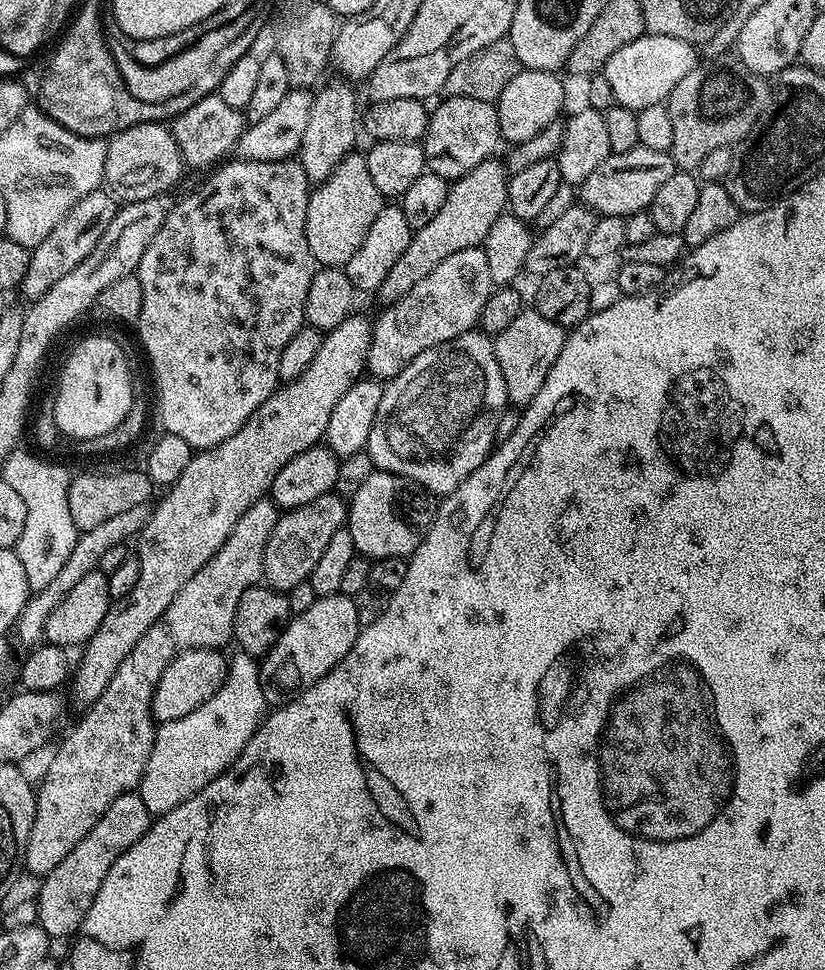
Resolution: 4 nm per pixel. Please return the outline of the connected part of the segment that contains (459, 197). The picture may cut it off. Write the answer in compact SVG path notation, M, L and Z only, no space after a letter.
M489 158L474 166L470 174L451 181L442 210L438 210L437 216L426 222L426 226L413 231L410 246L406 246L402 258L398 258L398 262L394 262L390 269L390 274L386 274L386 282L382 282L380 289L374 293L375 299L380 299L384 306L393 304L410 294L410 290L414 290L414 286L418 286L418 282L422 282L422 278L426 278L426 274L430 274L430 270L438 266L438 262L446 262L450 254L481 247L486 234L490 234L490 226L494 226L494 222L505 215L509 175L507 167L501 161L499 164L496 158Z

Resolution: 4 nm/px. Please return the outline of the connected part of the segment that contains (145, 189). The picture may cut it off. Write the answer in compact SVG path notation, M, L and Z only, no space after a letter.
M163 123L139 124L130 130L122 130L111 137L107 145L104 184L113 196L129 204L168 194L179 182L180 175L186 172L180 147Z

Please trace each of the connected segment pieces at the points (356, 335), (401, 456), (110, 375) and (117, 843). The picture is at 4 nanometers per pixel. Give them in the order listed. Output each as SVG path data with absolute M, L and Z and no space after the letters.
M347 316L337 328L324 336L322 346L318 346L318 355L314 362L310 362L310 366L306 366L305 372L298 374L298 378L281 383L276 392L270 394L270 398L266 398L266 402L262 402L254 414L250 414L248 421L230 438L226 438L226 442L197 451L193 455L190 466L182 470L182 478L174 481L165 491L168 493L164 501L157 508L151 509L144 531L138 537L140 573L134 590L130 590L128 596L109 607L106 618L102 618L102 626L98 626L96 633L83 645L80 665L77 668L75 665L70 676L72 696L78 703L91 706L100 697L102 690L110 686L114 670L122 666L122 658L126 658L126 654L138 646L138 638L142 638L142 634L146 634L146 630L150 630L150 626L162 618L166 606L174 602L178 590L182 590L182 586L186 586L186 582L190 582L190 578L194 578L194 574L198 574L198 570L202 570L202 566L206 566L206 562L218 554L226 538L230 538L234 526L238 526L238 518L242 518L242 514L250 510L254 501L261 499L271 489L278 470L282 470L290 458L302 454L307 448L317 447L324 440L324 431L334 406L338 406L342 394L346 394L346 390L350 390L350 386L365 375L368 351L372 345L372 326L373 321L364 316Z
M473 330L434 346L387 381L367 454L382 472L398 474L436 498L451 494L492 455L498 418L509 407L493 337Z
M108 334L86 337L68 357L63 357L53 410L61 433L73 436L72 440L77 442L114 430L130 410L131 372L130 360Z
M123 792L110 802L106 814L98 818L90 834L86 834L86 838L82 838L82 842L78 842L78 846L74 846L74 850L70 850L70 854L66 854L66 858L39 881L40 897L36 896L34 900L36 919L46 935L72 938L79 933L106 874L110 874L110 866L114 866L114 862L118 862L118 858L122 858L122 854L148 832L153 819L146 810L146 802L142 802L136 792Z

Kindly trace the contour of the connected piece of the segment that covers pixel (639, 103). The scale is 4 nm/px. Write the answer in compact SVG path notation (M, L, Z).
M640 36L634 42L622 46L610 57L602 69L606 82L610 82L610 90L614 90L614 98L621 108L635 108L663 104L668 96L694 70L698 63L697 49L690 42L682 42L682 38L666 38L665 36Z

